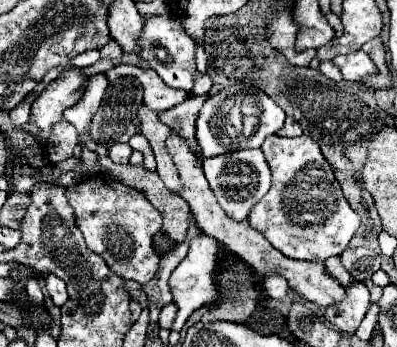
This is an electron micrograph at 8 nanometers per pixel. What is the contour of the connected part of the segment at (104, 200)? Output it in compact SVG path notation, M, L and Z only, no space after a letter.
M100 173L90 175L78 187L68 189L66 197L74 207L76 223L86 239L86 245L90 251L100 255L118 277L148 283L156 275L160 257L152 247L152 237L160 231L162 217L140 191Z

